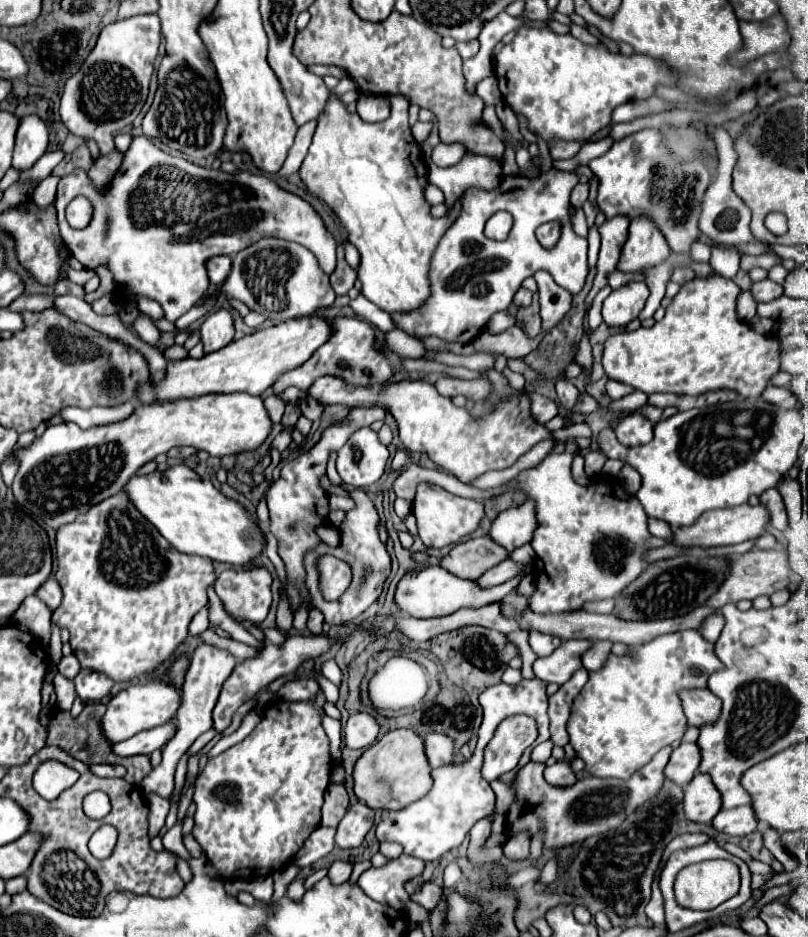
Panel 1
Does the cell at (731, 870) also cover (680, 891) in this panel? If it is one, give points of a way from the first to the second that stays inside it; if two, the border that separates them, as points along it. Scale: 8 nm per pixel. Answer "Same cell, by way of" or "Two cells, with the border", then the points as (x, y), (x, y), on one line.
Same cell, by way of (696, 890), (682, 885)

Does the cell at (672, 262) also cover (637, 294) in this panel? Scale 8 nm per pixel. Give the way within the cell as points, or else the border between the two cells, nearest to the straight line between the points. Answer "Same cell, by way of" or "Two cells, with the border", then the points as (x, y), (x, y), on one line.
Two cells, with the border (638, 318), (641, 311), (645, 308), (647, 299), (650, 295), (649, 288), (647, 287), (647, 284), (645, 282)

